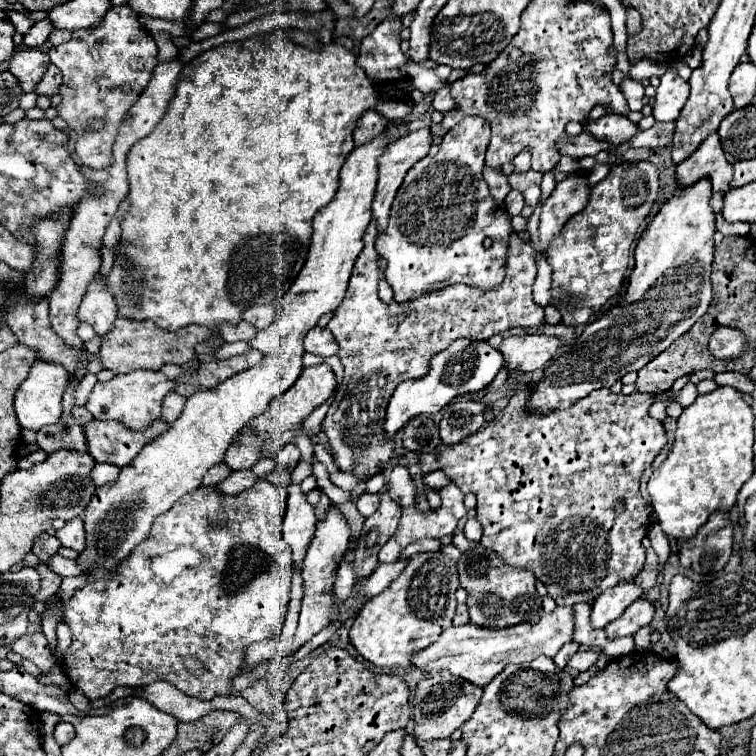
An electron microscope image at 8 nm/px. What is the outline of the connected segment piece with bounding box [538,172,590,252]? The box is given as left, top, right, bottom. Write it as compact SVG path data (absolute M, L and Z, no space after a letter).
M574 172L566 180L558 182L554 192L542 206L540 226L538 226L538 248L546 252L548 244L554 236L560 234L566 220L574 216L582 206L586 206L588 198L588 180L584 172Z

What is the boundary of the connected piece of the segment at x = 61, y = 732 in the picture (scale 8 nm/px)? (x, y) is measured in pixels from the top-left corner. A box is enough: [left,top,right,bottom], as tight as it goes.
[54,722,74,746]

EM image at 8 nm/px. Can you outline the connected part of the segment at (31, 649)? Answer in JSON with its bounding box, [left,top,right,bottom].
[10,630,54,674]

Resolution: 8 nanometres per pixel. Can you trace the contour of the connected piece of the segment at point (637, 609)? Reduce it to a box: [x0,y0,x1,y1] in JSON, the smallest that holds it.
[604,598,654,640]

